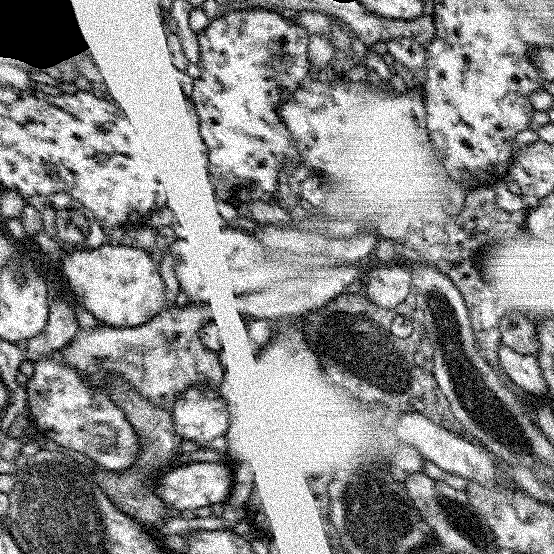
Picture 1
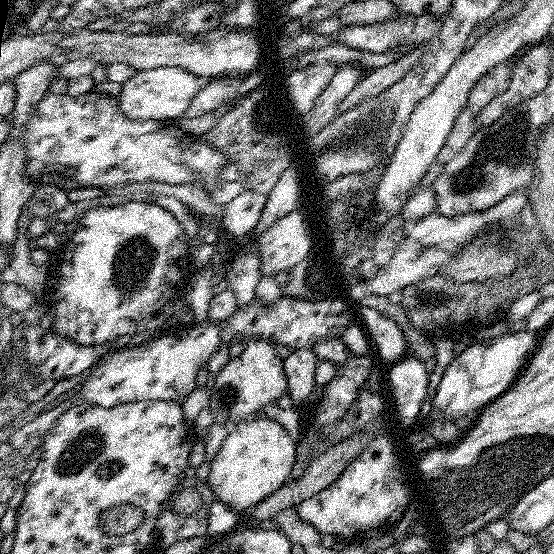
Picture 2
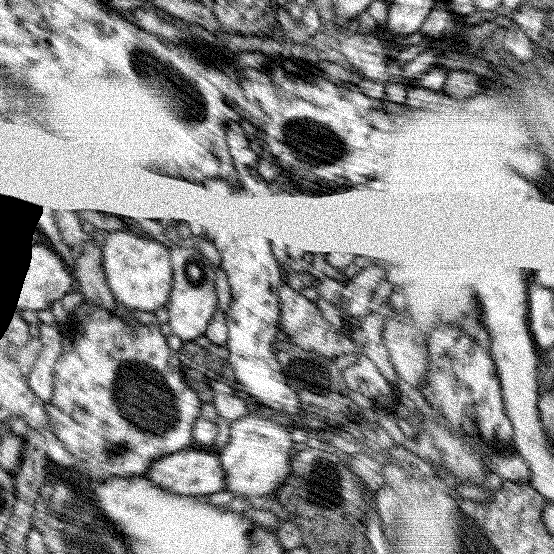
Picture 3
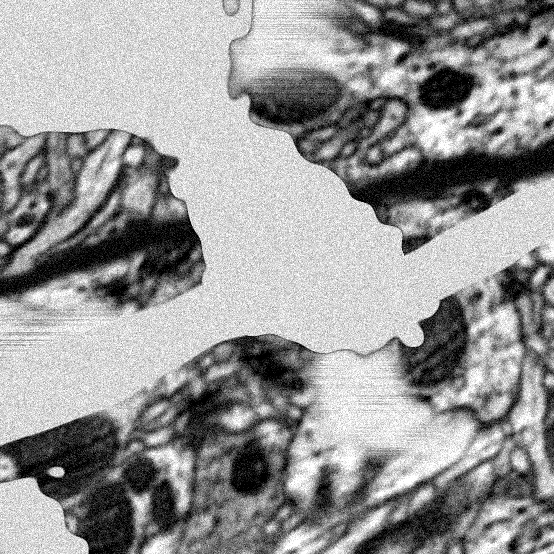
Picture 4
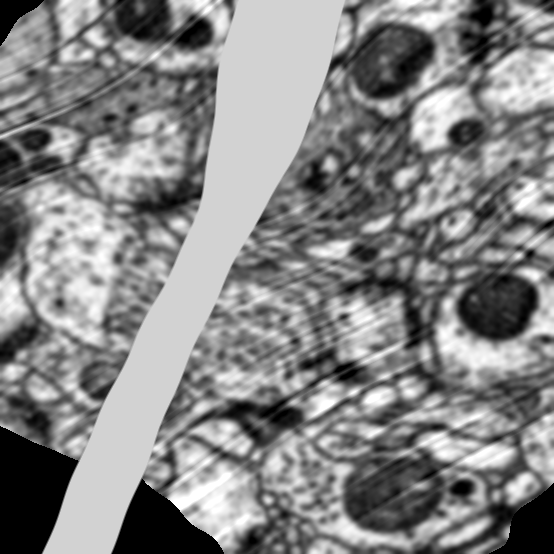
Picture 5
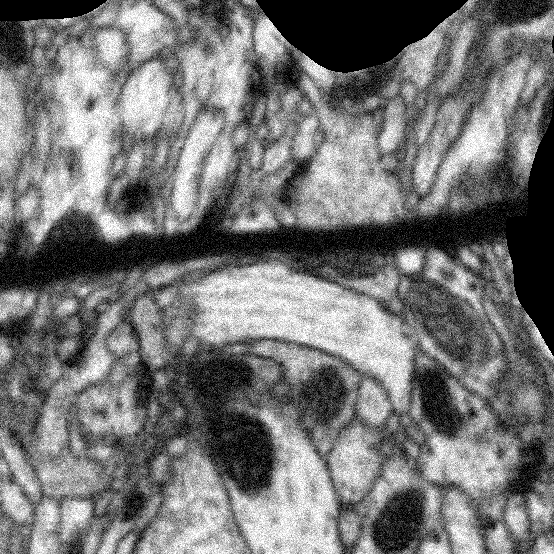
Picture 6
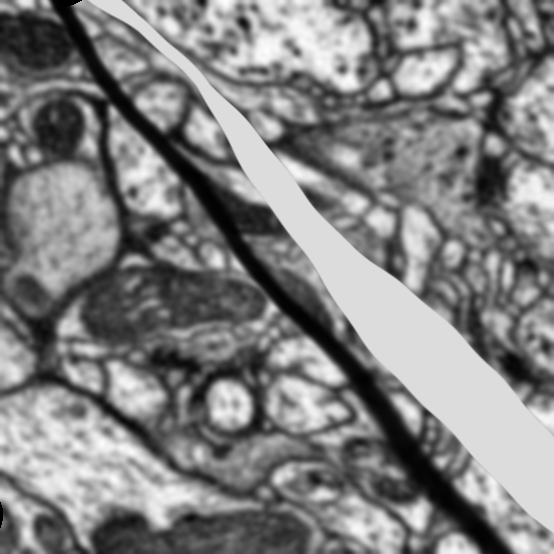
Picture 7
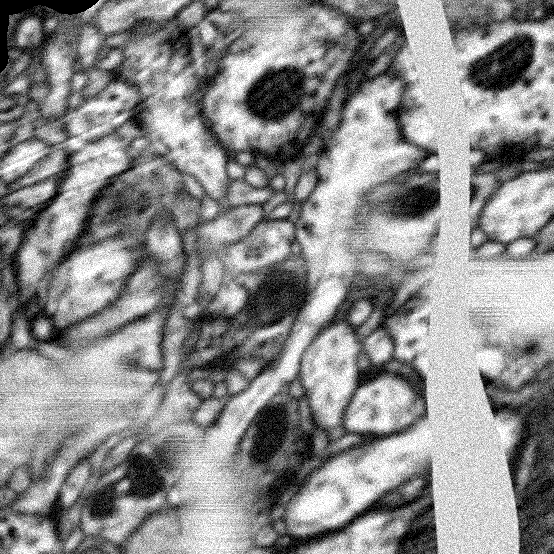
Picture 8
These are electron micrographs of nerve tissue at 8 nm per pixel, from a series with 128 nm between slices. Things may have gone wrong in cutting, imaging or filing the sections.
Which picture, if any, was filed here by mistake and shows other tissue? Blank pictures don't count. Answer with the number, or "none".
6

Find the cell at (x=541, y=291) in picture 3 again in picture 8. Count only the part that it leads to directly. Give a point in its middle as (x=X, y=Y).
(x=37, y=195)

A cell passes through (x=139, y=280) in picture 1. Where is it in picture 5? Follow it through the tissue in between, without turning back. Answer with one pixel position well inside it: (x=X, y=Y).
(x=526, y=81)

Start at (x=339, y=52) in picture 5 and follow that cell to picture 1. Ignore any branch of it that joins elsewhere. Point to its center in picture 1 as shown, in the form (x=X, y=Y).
(x=196, y=485)

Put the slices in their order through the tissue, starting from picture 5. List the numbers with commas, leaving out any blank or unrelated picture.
5, 4, 3, 8, 2, 1, 7

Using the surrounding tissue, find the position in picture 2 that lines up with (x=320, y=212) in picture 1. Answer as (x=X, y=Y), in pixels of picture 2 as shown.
(x=195, y=292)

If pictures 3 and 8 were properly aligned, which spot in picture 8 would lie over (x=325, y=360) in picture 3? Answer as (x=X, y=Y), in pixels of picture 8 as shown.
(x=267, y=281)

